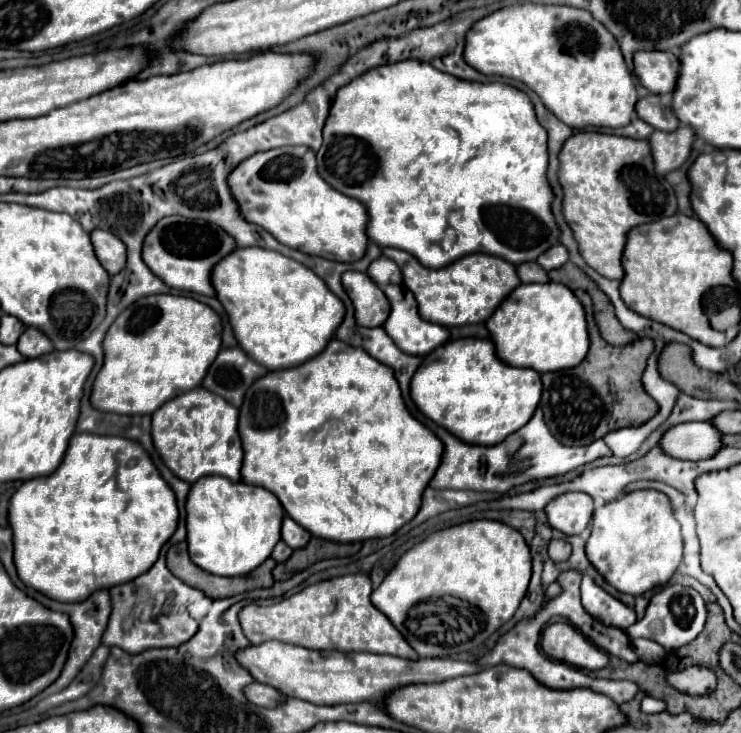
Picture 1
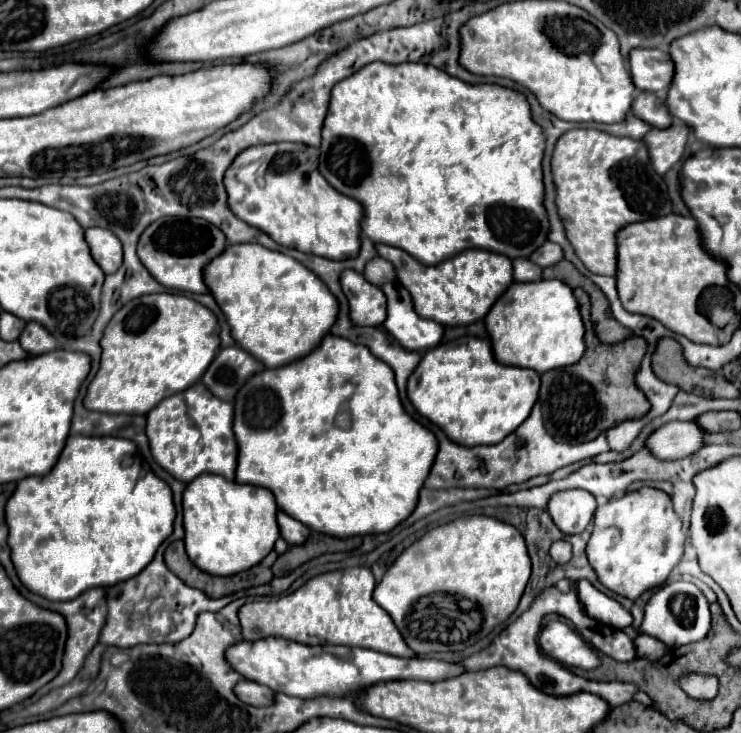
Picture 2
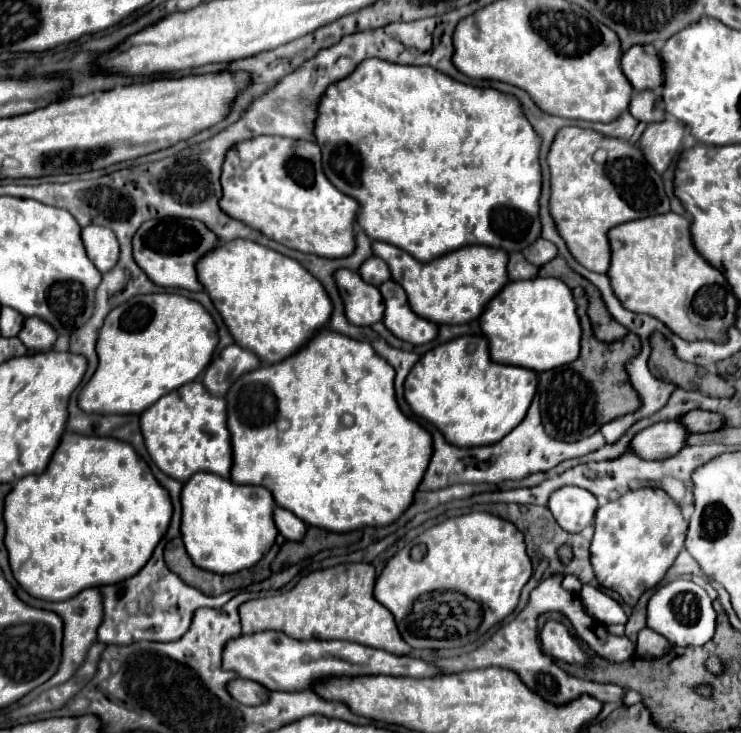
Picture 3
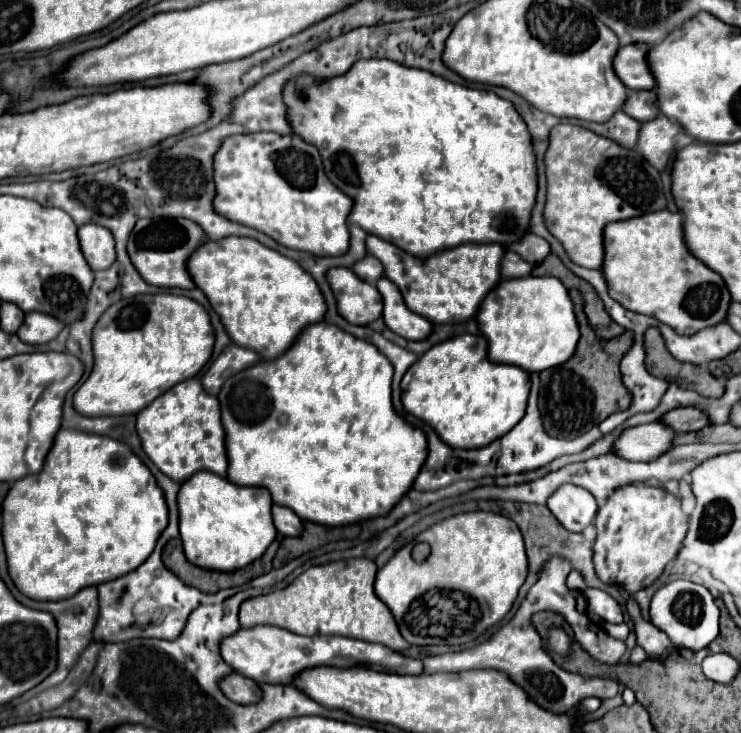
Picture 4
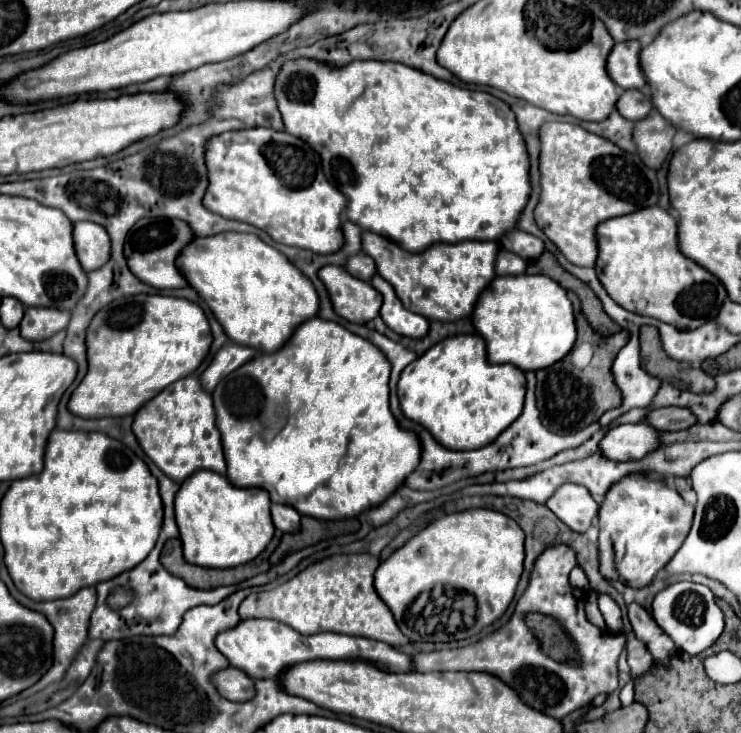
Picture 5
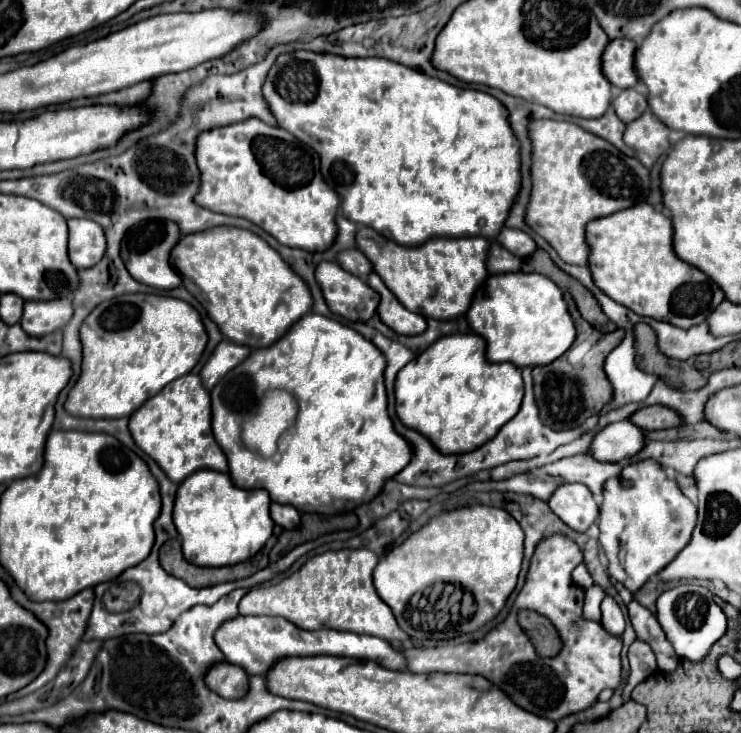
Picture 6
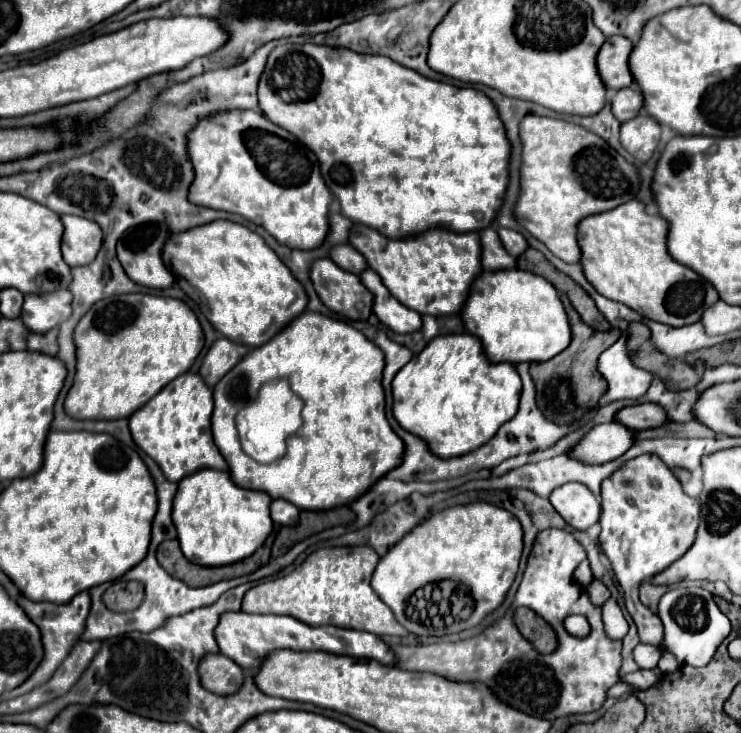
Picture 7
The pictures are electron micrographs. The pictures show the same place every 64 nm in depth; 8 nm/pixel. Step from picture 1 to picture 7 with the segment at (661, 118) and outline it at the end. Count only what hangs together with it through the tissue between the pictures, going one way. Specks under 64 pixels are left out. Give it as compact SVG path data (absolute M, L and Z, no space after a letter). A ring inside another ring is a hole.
M622 88L612 98L612 114L620 122L634 118L642 110L642 106L644 106L644 100L638 88Z

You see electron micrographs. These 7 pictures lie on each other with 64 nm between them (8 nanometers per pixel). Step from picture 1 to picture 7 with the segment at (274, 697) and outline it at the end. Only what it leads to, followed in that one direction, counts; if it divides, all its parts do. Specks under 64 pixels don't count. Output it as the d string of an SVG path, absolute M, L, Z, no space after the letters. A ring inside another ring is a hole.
M206 654L198 666L200 682L216 694L234 694L244 678L242 668L224 654Z

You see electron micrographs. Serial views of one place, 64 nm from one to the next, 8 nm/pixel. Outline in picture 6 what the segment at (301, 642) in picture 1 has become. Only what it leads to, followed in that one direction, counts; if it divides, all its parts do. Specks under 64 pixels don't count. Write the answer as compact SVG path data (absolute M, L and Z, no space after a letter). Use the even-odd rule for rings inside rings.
M368 548L336 550L312 556L292 576L280 580L274 586L252 588L240 600L240 614L248 616L282 616L304 630L336 628L346 632L370 634L384 640L404 640L408 634L400 630L392 610L380 600L372 586L372 572L378 564L378 556Z

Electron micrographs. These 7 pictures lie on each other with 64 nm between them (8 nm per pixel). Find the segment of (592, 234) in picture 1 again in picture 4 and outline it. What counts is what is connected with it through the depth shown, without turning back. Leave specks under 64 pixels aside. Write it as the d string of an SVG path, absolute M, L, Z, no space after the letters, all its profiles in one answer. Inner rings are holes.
M556 124L550 130L550 144L544 156L544 164L546 164L546 180L548 180L544 224L548 226L548 232L564 246L568 258L572 258L572 262L576 262L578 266L596 268L596 270L602 268L602 260L604 260L602 232L606 224L666 208L660 174L648 162L644 162L644 158L640 158L636 150L624 150L620 144L604 136L598 136L582 126Z

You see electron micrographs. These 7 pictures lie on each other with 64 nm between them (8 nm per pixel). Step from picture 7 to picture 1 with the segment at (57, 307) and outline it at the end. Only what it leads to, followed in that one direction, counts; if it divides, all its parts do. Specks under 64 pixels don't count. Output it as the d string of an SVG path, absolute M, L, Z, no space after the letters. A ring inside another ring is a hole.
M28 326L18 340L18 350L26 358L38 358L42 354L52 352L54 346L52 346L52 340L42 330L36 330L34 326Z

